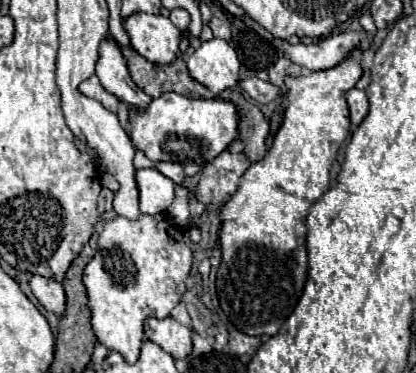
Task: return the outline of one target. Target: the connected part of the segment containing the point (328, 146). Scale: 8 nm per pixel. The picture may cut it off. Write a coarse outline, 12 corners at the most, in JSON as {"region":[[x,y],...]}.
{"region":[[363,50],[285,76],[273,146],[221,208],[217,294],[275,336],[307,214],[351,132]]}

